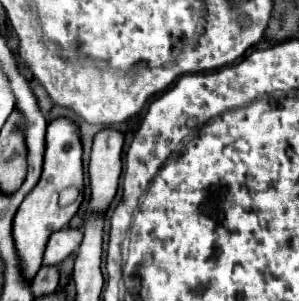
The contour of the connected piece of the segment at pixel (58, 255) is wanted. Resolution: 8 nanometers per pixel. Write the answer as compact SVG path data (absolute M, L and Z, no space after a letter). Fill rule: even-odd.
M64 227L52 233L44 251L44 265L60 265L72 251L78 249L80 243L82 231L76 227Z

